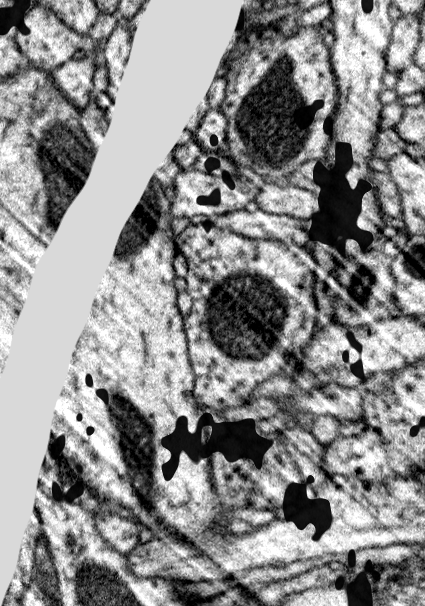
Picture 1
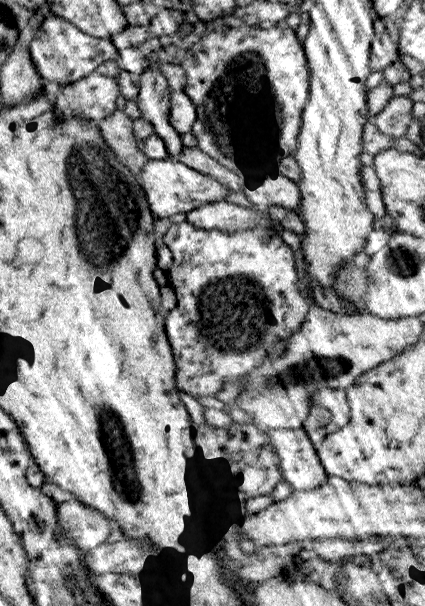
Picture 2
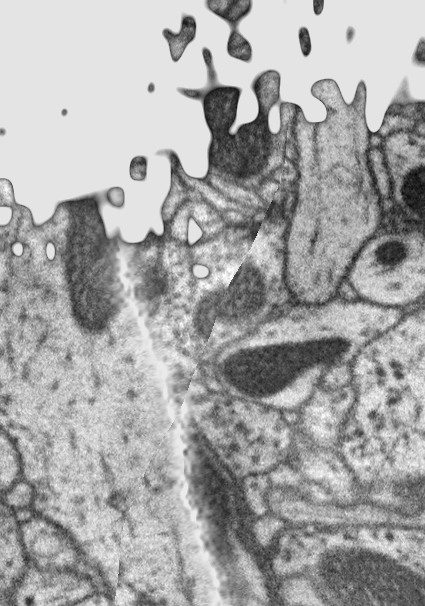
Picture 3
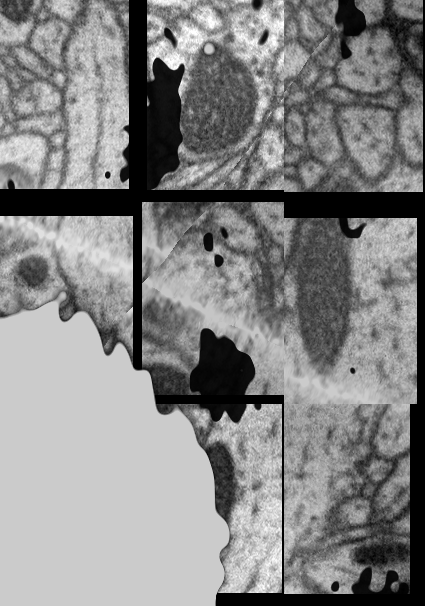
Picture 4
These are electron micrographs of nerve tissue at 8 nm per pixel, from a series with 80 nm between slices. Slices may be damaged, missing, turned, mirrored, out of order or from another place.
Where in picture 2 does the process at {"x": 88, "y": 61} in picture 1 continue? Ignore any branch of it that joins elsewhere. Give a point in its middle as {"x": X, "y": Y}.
{"x": 95, "y": 97}

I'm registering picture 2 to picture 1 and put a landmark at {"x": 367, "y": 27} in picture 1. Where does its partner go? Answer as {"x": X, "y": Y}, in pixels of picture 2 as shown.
{"x": 346, "y": 19}

